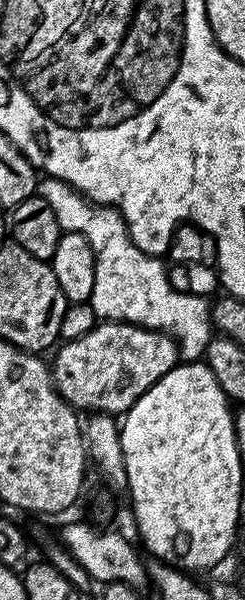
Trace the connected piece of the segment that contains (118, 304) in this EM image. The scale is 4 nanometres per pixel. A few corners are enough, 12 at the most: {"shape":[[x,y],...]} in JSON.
{"shape":[[61,179],[38,193],[61,232],[94,249],[97,320],[134,323],[204,359],[203,295],[178,293],[115,207]]}

